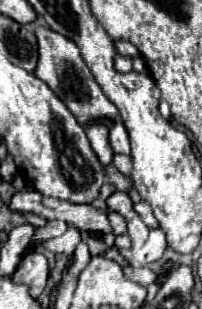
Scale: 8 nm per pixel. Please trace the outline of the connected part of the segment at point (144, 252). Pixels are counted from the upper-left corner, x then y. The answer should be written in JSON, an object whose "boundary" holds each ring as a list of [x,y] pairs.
{"boundary":[[[155,228],[155,230],[149,232],[147,242],[135,252],[135,258],[137,258],[139,264],[143,264],[143,266],[145,266],[145,264],[153,264],[153,262],[157,262],[157,260],[163,256],[165,248],[167,248],[165,232],[163,232],[161,228]]]}

